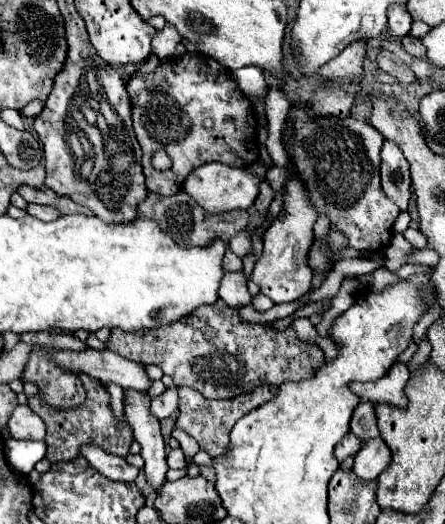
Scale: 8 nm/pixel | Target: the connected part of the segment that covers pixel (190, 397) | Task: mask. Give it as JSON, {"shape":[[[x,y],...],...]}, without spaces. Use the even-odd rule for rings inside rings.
{"shape":[[[265,384],[265,388],[255,388],[255,392],[249,392],[245,396],[237,396],[233,400],[209,400],[209,398],[203,398],[201,392],[187,388],[187,386],[181,386],[179,388],[177,428],[191,434],[199,442],[201,450],[209,452],[209,456],[219,456],[221,452],[225,452],[225,448],[229,444],[229,432],[231,432],[233,424],[241,416],[245,416],[245,412],[251,412],[253,408],[257,408],[265,400],[269,400],[269,396],[273,396],[273,392],[277,392],[277,388]]]}

